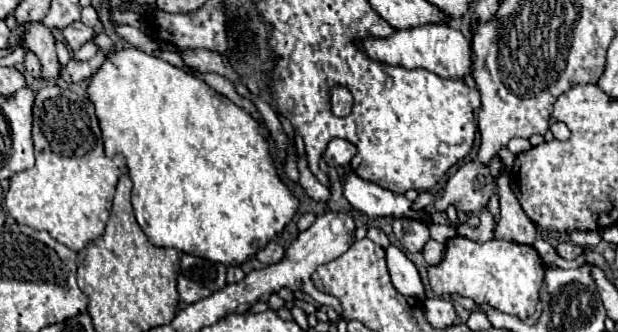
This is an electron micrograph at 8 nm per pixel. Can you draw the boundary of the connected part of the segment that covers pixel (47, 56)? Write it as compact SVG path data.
M41 22L29 24L25 32L25 46L39 58L43 66L43 80L55 80L59 76L61 64L53 46L51 30L45 28Z

